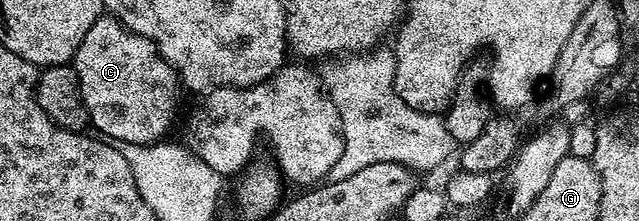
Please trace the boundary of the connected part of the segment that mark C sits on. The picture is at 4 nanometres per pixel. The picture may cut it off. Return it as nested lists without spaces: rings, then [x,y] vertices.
[[[102,16],[83,36],[83,44],[79,44],[71,65],[77,73],[92,129],[98,135],[144,146],[168,135],[165,133],[177,118],[179,79],[177,71],[158,54],[151,40],[131,33],[118,18]]]

